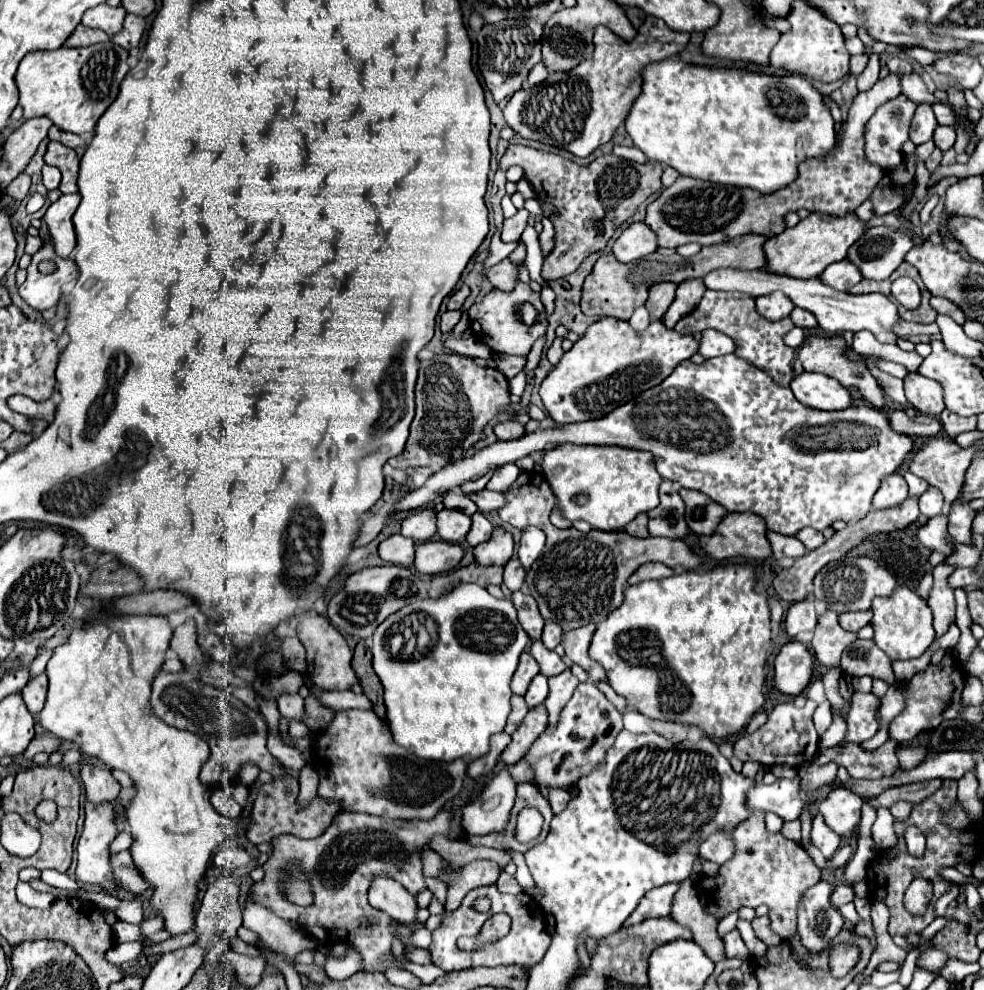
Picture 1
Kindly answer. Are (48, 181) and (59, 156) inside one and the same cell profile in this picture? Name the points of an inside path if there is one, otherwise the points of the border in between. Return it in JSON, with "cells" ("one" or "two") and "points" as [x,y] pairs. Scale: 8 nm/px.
{"cells":"two","points":[[44,164],[54,165],[55,167],[58,167],[61,170],[62,181],[59,185],[59,188]]}

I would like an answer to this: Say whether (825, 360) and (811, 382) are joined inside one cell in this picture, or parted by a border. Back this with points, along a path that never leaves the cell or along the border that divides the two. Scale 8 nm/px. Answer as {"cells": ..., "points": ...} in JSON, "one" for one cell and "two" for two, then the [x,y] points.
{"cells":"two","points":[[804,372],[823,373],[823,375],[833,377],[833,379],[836,379],[841,385],[850,390]]}

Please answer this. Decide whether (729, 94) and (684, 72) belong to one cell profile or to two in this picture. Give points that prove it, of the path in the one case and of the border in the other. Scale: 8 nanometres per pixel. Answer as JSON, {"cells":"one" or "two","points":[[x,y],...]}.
{"cells":"one","points":[[721,90]]}

